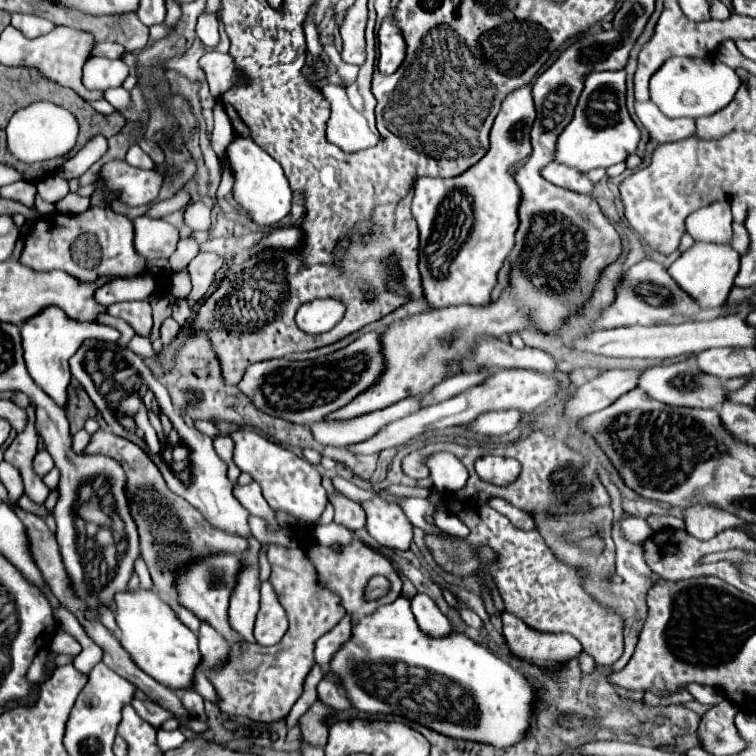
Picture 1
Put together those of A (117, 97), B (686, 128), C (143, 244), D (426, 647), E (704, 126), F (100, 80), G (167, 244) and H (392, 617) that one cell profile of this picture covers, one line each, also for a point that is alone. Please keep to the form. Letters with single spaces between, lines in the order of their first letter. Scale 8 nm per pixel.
A
B
C G
D H
E
F

